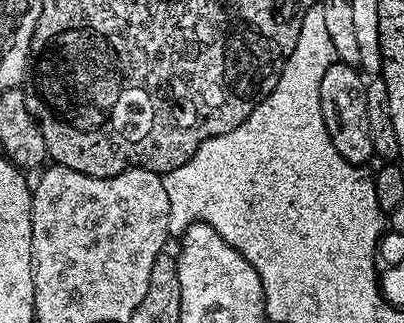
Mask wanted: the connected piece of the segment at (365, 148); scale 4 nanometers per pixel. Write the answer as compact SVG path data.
M334 60L327 67L327 75L321 77L319 103L321 104L321 124L329 136L329 144L335 147L347 163L365 167L369 160L374 160L371 143L371 126L367 120L366 82L361 81L362 74L354 66L344 65Z

